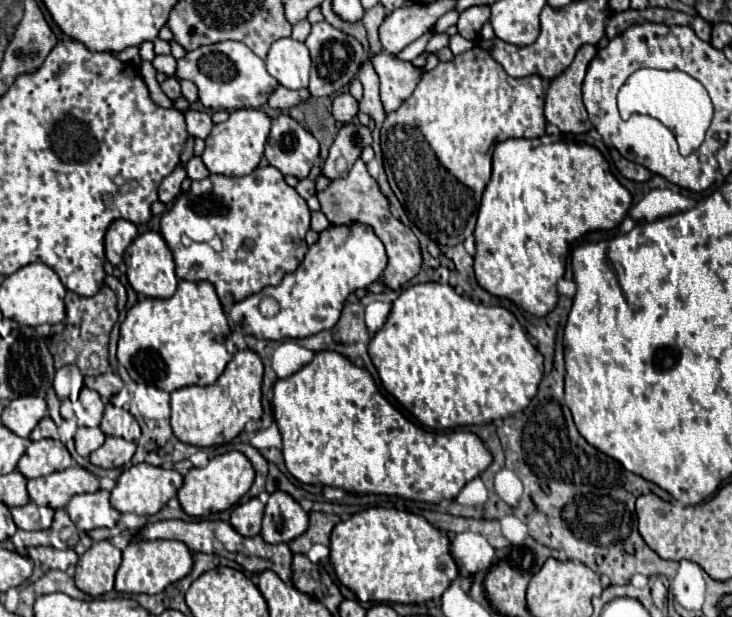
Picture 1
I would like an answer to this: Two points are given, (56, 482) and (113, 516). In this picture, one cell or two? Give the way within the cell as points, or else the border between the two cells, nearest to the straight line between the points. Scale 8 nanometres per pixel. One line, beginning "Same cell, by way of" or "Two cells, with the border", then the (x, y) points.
Two cells, with the border (66, 508), (66, 506), (69, 504), (69, 501), (71, 500), (71, 497), (83, 493), (96, 493), (97, 491), (100, 491), (100, 489)

